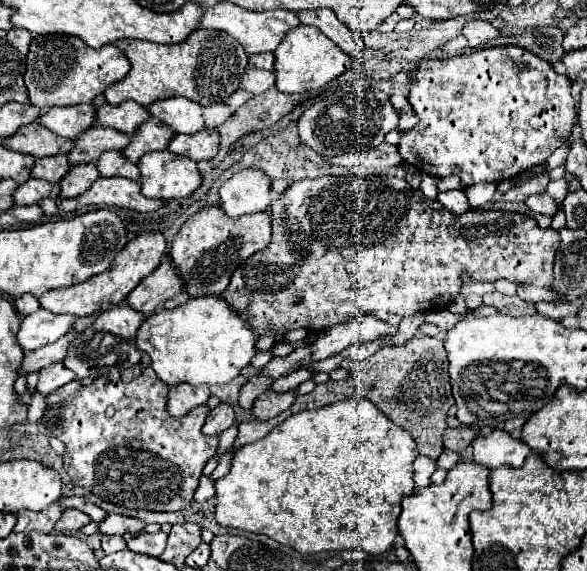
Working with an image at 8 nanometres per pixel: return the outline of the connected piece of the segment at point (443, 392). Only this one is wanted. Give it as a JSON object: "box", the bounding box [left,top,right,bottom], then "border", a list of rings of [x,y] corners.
{"box":[233,335,454,459],"border":[[[416,335],[404,345],[382,347],[372,357],[358,361],[348,371],[346,379],[342,381],[330,379],[324,385],[316,385],[316,389],[308,395],[296,395],[296,401],[290,405],[288,411],[268,421],[254,420],[240,423],[233,450],[239,450],[244,445],[265,437],[282,421],[286,421],[290,415],[298,411],[318,409],[322,405],[352,399],[352,397],[370,399],[390,421],[406,429],[416,441],[420,455],[438,459],[438,455],[444,451],[442,433],[448,429],[446,417],[448,417],[448,409],[454,405],[454,397],[452,397],[450,381],[448,381],[448,359],[442,349],[442,341],[436,337],[424,337],[424,335]]]}

